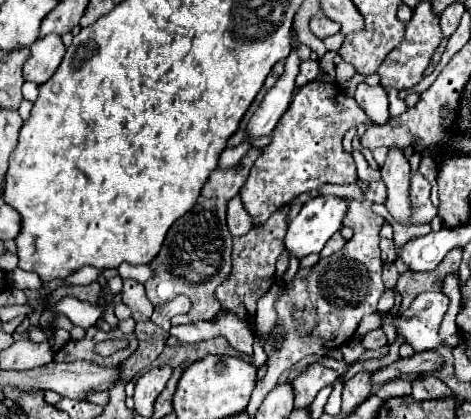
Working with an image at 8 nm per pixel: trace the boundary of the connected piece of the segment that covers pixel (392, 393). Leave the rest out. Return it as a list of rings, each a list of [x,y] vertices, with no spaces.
[[[394,379],[382,385],[376,393],[380,399],[386,401],[396,396],[409,396],[412,393],[411,381],[405,379]]]

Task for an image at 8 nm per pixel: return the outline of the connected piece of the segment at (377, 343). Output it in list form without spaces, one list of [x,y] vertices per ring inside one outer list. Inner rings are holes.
[[[374,329],[374,331],[370,331],[370,333],[366,333],[364,337],[362,337],[362,347],[364,349],[380,349],[380,347],[384,347],[388,341],[386,341],[386,335],[384,335],[384,331],[382,329]]]

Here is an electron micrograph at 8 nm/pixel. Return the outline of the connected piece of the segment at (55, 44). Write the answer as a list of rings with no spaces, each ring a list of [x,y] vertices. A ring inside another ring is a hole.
[[[46,35],[44,39],[38,39],[30,45],[30,57],[24,63],[24,79],[38,85],[46,83],[46,79],[50,79],[50,75],[54,75],[58,69],[58,63],[62,63],[64,53],[66,47],[58,35]]]

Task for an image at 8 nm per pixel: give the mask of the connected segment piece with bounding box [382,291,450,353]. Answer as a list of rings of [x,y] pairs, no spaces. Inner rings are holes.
[[[442,291],[422,293],[404,313],[388,313],[382,317],[382,323],[394,325],[396,333],[402,335],[416,353],[436,349],[438,345],[442,345],[438,337],[438,327],[448,305],[450,297],[446,297]]]

